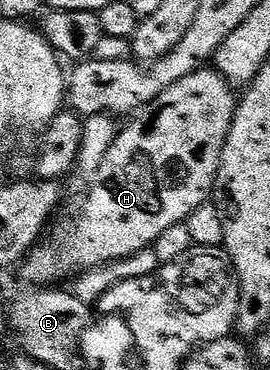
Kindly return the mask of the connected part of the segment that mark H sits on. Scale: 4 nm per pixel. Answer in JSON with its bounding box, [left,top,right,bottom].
[23,66,238,286]

